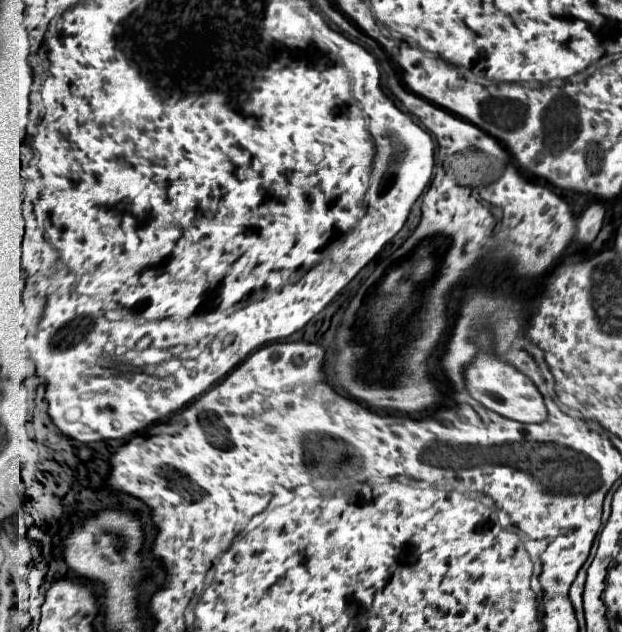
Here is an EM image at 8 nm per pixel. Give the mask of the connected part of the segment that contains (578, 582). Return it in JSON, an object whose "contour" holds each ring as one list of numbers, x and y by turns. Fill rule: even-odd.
{"contour":[[586,561,586,565,578,571,578,577,574,579,572,587,570,587,570,601,576,609,576,613,582,613,582,591,584,591,584,581,586,581,586,569,588,569,590,561]]}

